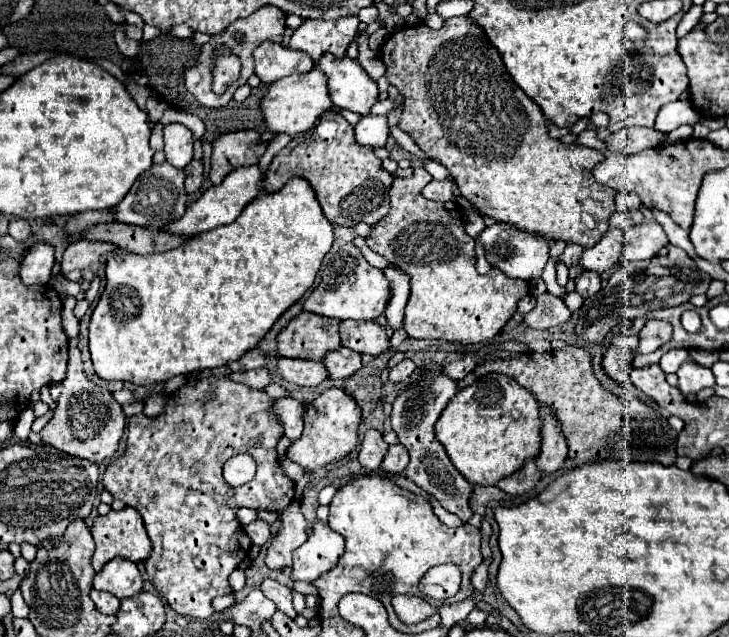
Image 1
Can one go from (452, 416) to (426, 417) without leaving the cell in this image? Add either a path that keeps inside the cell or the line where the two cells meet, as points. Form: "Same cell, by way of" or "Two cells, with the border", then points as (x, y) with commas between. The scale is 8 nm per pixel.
Two cells, with the border (459, 391), (448, 402), (446, 409), (438, 418), (435, 425), (435, 435), (446, 449), (456, 470), (468, 482), (475, 485)

